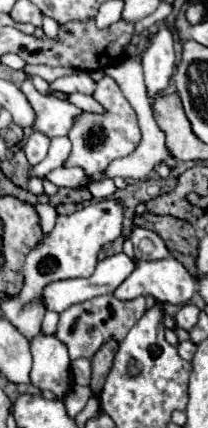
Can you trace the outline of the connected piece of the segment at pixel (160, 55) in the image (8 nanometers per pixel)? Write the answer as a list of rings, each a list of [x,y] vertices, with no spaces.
[[[164,23],[158,25],[158,33],[152,45],[142,53],[142,67],[146,79],[148,99],[154,101],[168,85],[174,75],[174,41],[172,33]]]

